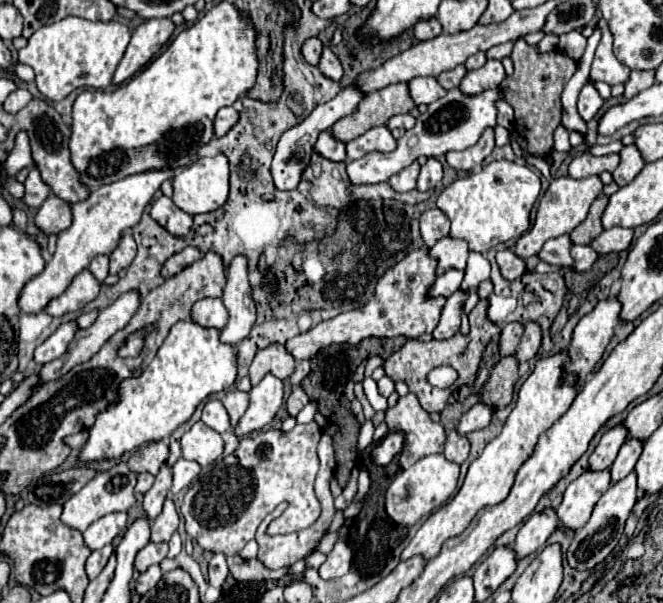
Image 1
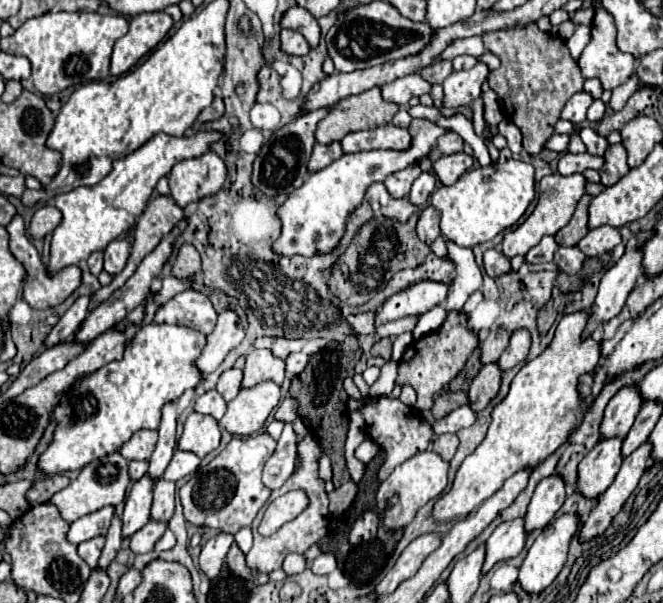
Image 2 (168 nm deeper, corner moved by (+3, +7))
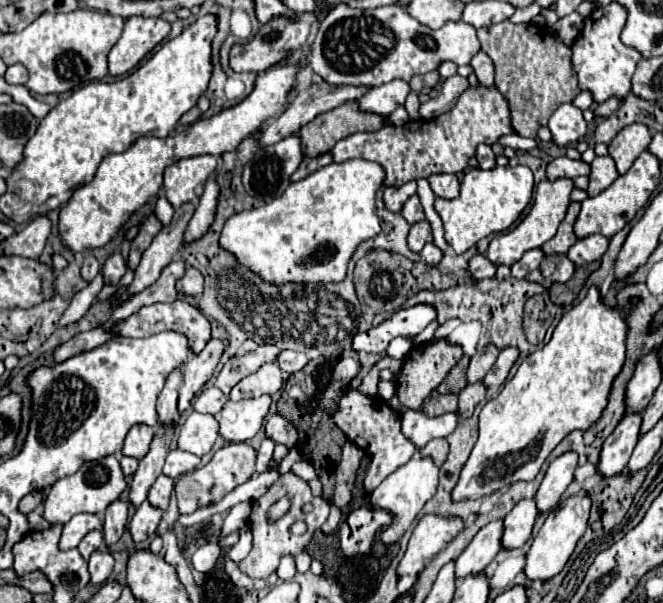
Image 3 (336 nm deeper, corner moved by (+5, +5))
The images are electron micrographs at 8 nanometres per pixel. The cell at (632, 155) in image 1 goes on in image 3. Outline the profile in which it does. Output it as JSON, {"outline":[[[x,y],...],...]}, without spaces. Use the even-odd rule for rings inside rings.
{"outline":[[[606,155],[606,157],[596,157],[594,163],[590,163],[590,183],[588,183],[588,197],[594,197],[598,193],[602,193],[606,187],[610,187],[616,177],[618,171],[614,167],[614,161]]]}

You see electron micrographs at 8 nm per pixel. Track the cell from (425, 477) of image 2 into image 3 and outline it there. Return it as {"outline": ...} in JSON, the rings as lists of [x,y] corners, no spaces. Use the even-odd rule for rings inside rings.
{"outline":[[[412,457],[406,465],[402,465],[400,469],[396,469],[394,473],[390,473],[370,495],[370,503],[372,507],[378,507],[378,509],[384,509],[392,515],[392,523],[382,531],[380,539],[384,545],[392,545],[396,543],[404,531],[412,525],[412,521],[416,519],[416,515],[422,511],[424,503],[434,497],[436,493],[436,487],[438,487],[438,467],[434,465],[432,459],[426,459],[426,457]]]}

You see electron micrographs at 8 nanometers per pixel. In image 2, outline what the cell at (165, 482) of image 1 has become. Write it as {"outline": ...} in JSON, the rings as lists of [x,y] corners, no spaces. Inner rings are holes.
{"outline":[[[176,403],[172,405],[166,405],[162,409],[162,423],[158,427],[158,443],[156,443],[156,449],[150,457],[150,479],[156,483],[162,473],[166,471],[166,467],[170,465],[170,459],[174,455],[174,449],[176,449],[176,419],[178,419],[178,413],[176,413]]]}

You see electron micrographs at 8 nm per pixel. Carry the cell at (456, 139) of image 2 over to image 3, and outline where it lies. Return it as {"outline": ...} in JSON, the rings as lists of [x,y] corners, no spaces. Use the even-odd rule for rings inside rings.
{"outline":[[[482,83],[470,85],[456,101],[456,105],[430,121],[416,121],[410,125],[390,125],[386,123],[380,131],[374,133],[354,133],[346,139],[340,139],[332,147],[332,157],[336,163],[348,161],[348,159],[366,159],[376,161],[384,167],[384,185],[400,187],[408,181],[428,179],[430,175],[440,173],[460,173],[468,167],[470,157],[476,153],[476,147],[480,143],[492,145],[502,135],[514,133],[510,123],[510,107],[506,97],[492,87],[484,87]]]}

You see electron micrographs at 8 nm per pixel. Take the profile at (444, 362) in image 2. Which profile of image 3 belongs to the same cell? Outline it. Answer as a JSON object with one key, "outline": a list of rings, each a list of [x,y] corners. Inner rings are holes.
{"outline":[[[440,339],[440,341],[434,341],[434,343],[424,343],[424,345],[418,345],[418,349],[414,347],[406,361],[404,361],[404,367],[396,379],[396,393],[398,393],[398,399],[404,407],[408,409],[420,409],[422,407],[422,401],[442,383],[442,379],[448,375],[448,371],[458,363],[458,359],[462,357],[462,347],[458,345],[450,345],[448,341]]]}

